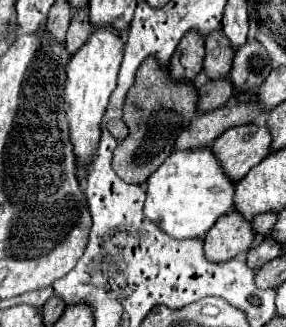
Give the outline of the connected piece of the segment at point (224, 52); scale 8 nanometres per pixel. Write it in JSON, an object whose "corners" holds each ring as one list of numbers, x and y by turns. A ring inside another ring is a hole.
{"corners":[[221,29,211,33,211,37,205,39,205,63,203,71,207,73,207,79,223,79,231,71,233,61,233,49,229,41,223,37]]}

